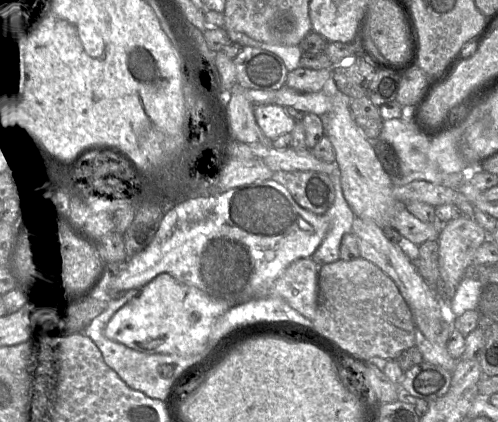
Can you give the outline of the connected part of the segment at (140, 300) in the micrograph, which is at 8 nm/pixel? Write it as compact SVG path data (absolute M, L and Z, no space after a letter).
M161 273L147 284L134 289L137 289L137 294L110 318L104 333L110 340L146 354L202 353L209 347L209 335L214 323L230 308L226 301L211 298L200 289L184 284L168 273Z

